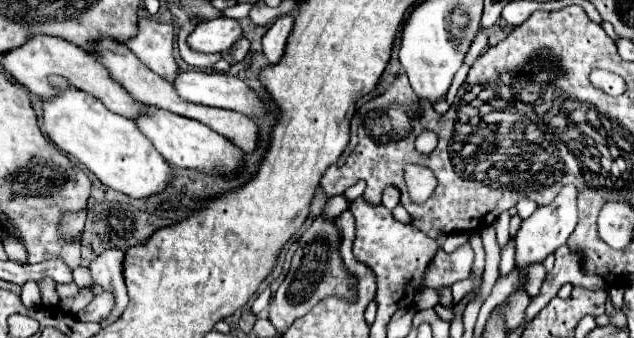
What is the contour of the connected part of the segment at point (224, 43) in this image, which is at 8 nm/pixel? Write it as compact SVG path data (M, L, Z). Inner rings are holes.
M214 18L214 20L202 20L198 28L190 34L188 44L198 52L226 52L242 36L244 30L238 20Z

